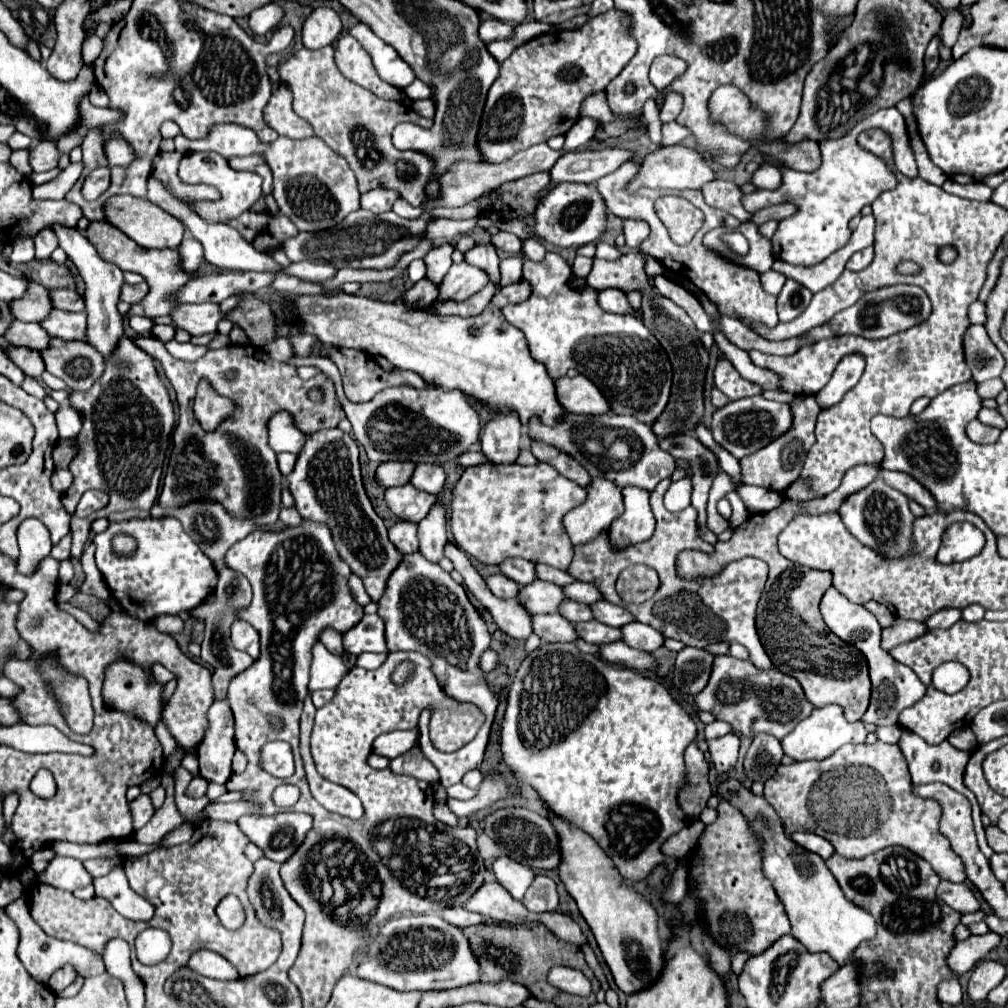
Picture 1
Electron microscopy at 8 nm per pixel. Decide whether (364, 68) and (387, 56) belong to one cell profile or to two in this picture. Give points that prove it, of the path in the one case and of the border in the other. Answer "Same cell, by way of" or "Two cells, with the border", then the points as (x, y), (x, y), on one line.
Two cells, with the border (348, 35), (358, 40), (362, 48), (370, 54), (374, 66), (384, 82), (403, 89)

